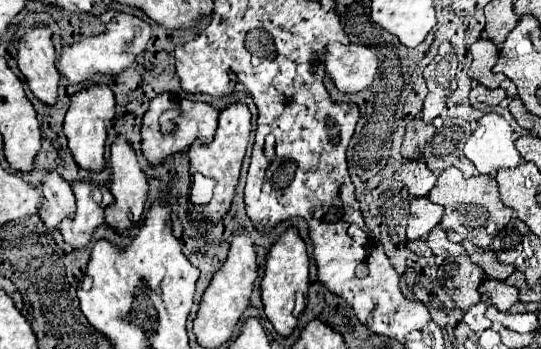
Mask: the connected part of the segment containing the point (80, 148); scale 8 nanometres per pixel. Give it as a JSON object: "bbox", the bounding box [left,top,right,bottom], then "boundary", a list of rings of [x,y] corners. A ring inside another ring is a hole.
{"bbox":[64,83,114,171],"boundary":[[[104,83],[90,85],[70,97],[70,107],[68,107],[68,113],[64,119],[64,135],[66,135],[68,147],[80,167],[92,169],[92,171],[102,171],[104,141],[106,141],[106,133],[108,133],[112,117],[114,117],[114,93]]]}

